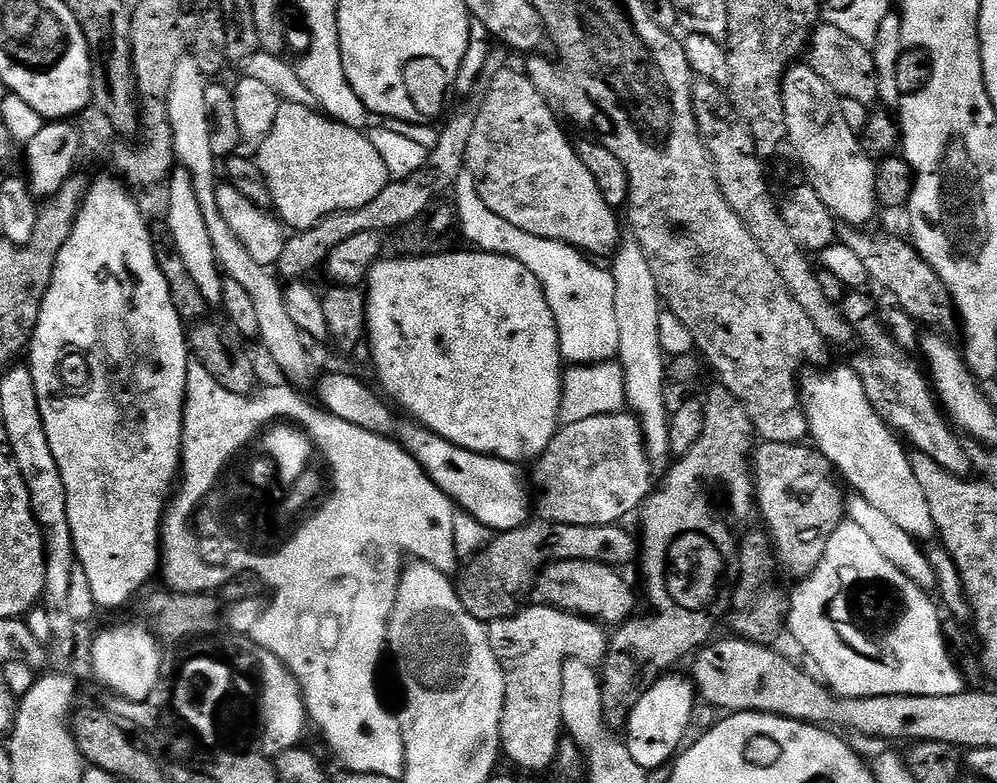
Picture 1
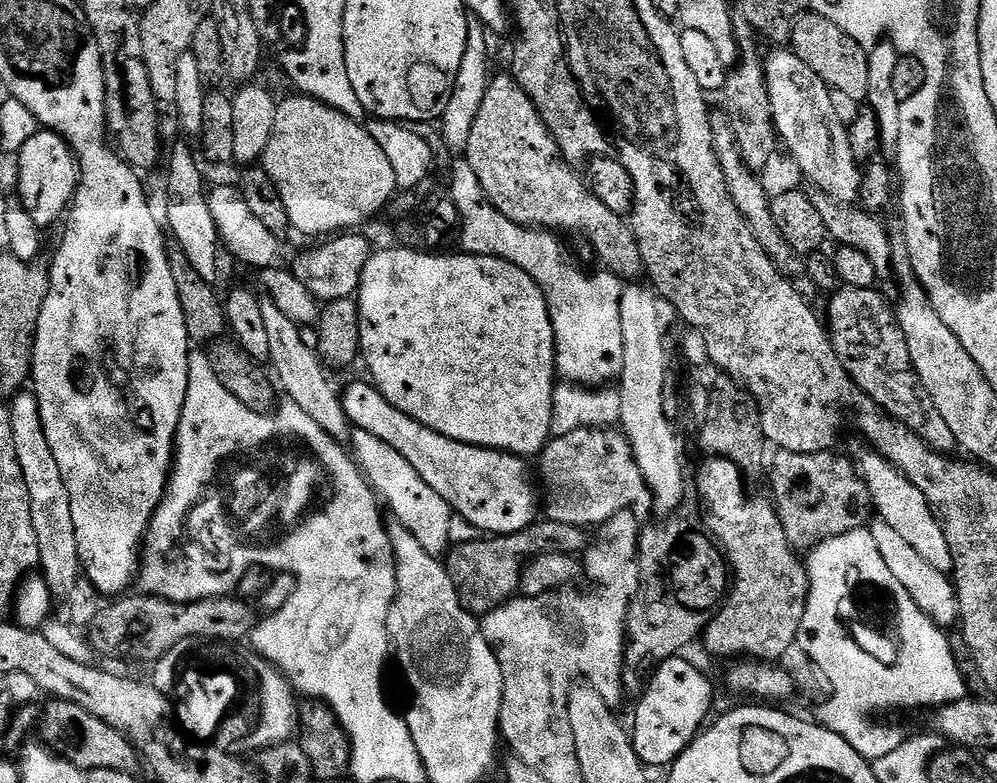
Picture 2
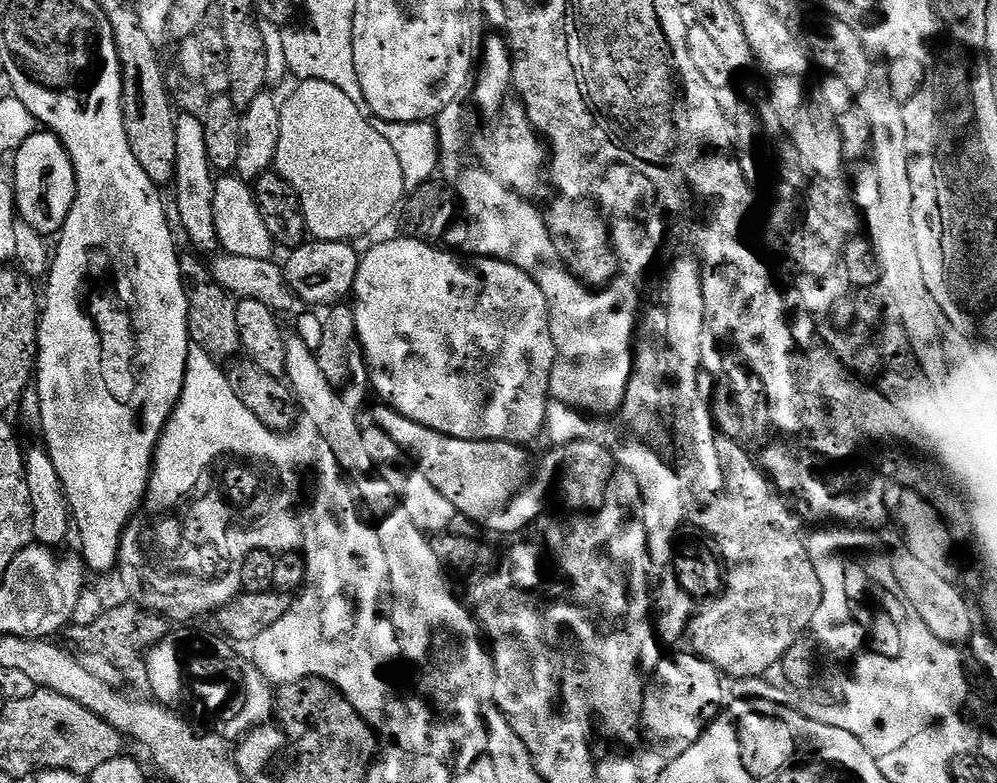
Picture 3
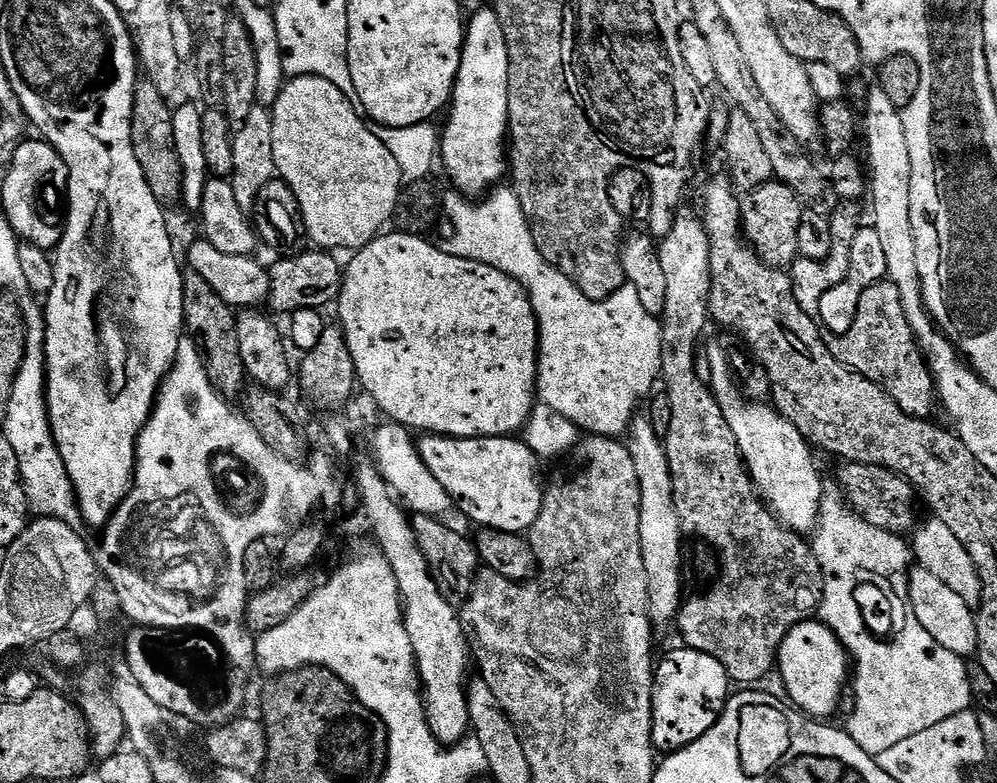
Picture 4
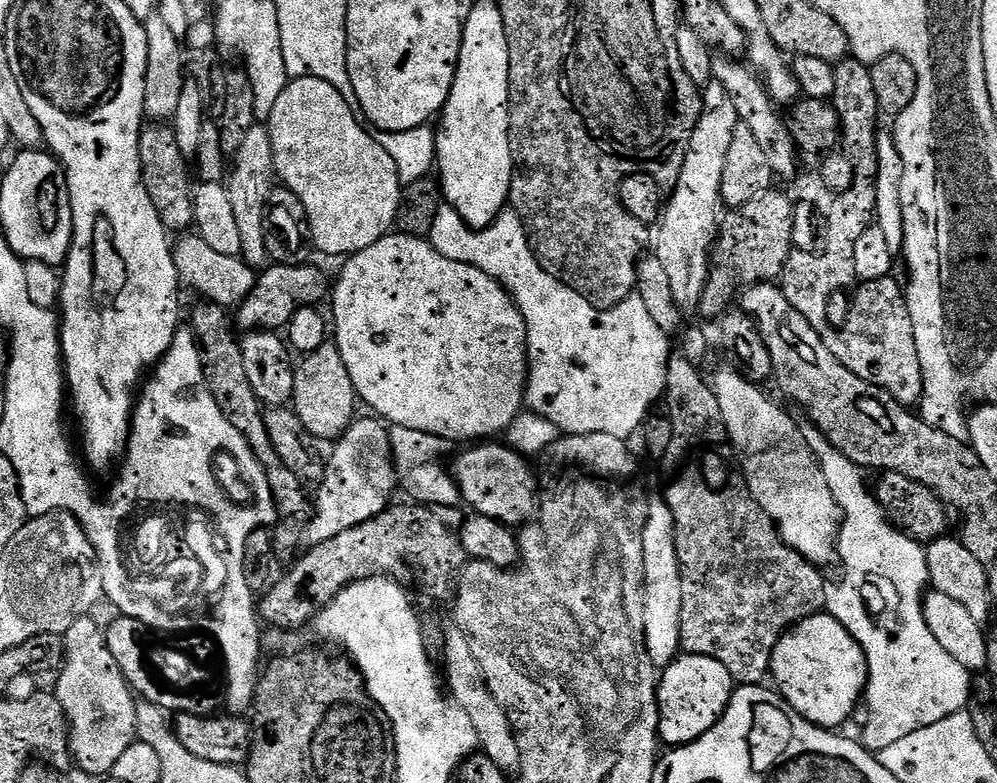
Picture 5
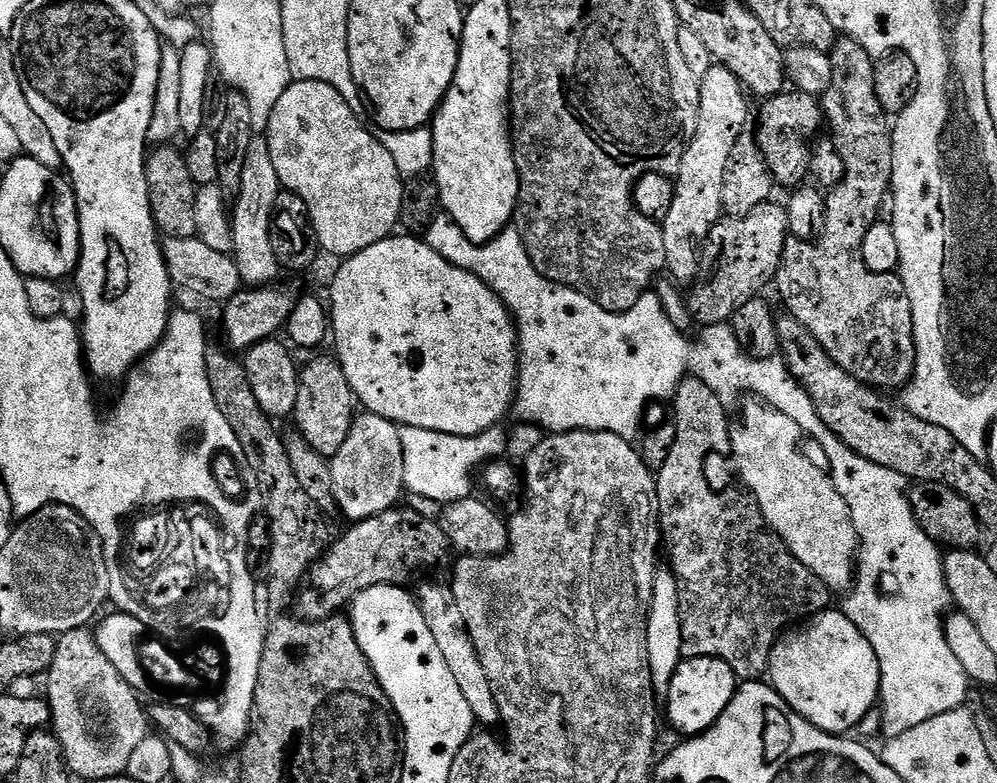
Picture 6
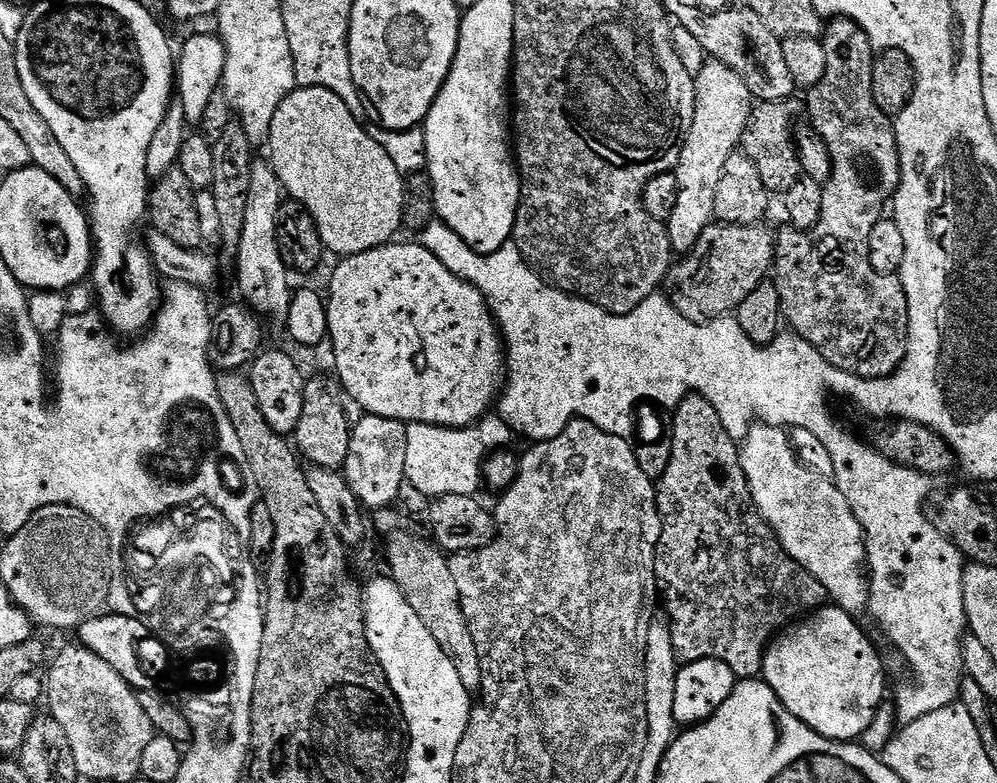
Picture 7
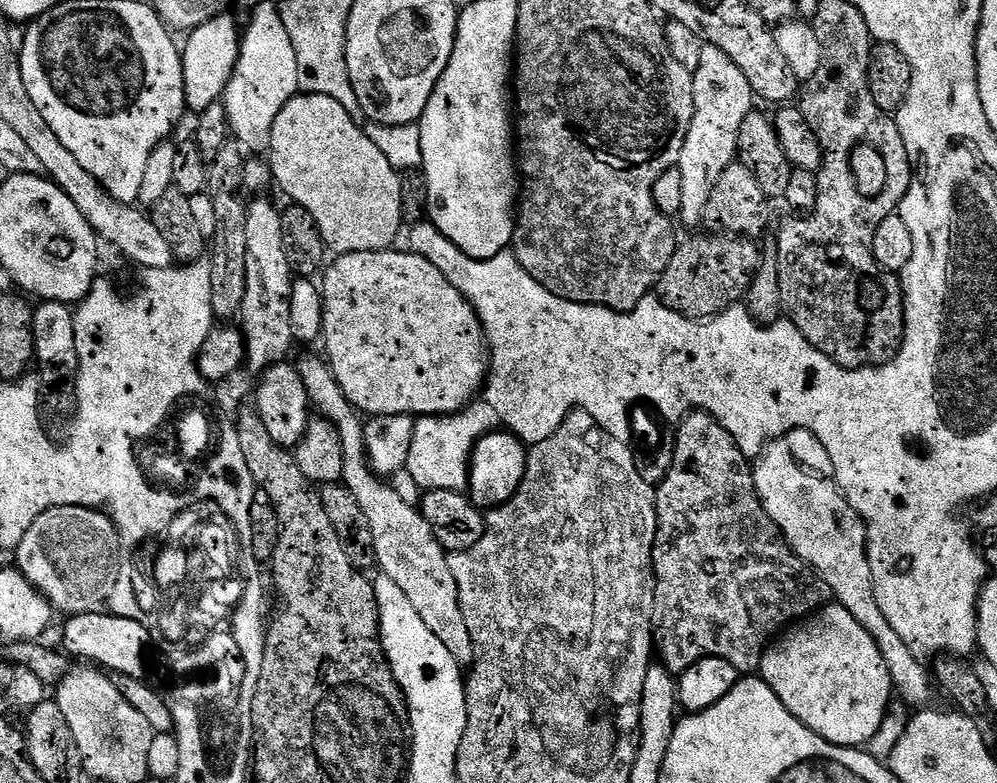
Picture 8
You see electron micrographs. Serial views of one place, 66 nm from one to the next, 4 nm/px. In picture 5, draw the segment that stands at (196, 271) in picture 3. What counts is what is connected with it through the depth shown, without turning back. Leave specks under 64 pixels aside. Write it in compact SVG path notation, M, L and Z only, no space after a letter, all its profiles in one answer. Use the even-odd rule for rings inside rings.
M200 302L192 312L190 331L200 347L200 361L204 367L206 386L210 394L214 394L214 402L218 402L218 410L226 414L234 430L243 434L250 450L254 450L254 458L258 458L258 462L262 462L266 470L278 517L278 523L274 528L274 548L279 555L281 552L282 555L288 556L296 547L301 547L302 533L310 519L310 500L308 504L308 496L303 492L305 489L302 487L302 481L287 468L282 458L278 458L278 453L274 451L274 442L270 442L270 434L266 434L265 411L262 409L260 399L254 394L254 386L250 386L246 366L242 366L242 350L240 340L234 331L233 317L229 309L220 304Z

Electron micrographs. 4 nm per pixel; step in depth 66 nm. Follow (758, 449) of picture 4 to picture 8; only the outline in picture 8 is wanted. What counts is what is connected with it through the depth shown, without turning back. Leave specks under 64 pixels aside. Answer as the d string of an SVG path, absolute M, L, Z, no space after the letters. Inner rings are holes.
M782 440L765 445L755 459L753 476L763 508L780 528L783 541L814 569L830 587L833 599L849 610L854 620L874 638L886 662L893 691L901 698L899 701L910 708L927 705L924 703L931 698L934 689L931 673L882 614L874 594L873 571L870 570L867 550L867 524L850 506L835 481L811 474L799 466Z

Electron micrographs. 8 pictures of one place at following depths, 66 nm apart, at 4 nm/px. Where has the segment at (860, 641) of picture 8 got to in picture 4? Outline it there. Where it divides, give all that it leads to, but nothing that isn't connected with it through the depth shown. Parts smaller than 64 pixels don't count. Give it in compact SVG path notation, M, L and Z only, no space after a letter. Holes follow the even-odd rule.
M816 618L803 620L790 630L790 634L786 634L786 638L782 638L782 646L776 655L776 668L778 673L780 672L780 680L784 683L785 690L788 691L787 699L799 711L819 720L828 718L839 706L840 695L843 694L844 688L846 692L846 685L850 680L850 657L847 650L842 646L840 639Z

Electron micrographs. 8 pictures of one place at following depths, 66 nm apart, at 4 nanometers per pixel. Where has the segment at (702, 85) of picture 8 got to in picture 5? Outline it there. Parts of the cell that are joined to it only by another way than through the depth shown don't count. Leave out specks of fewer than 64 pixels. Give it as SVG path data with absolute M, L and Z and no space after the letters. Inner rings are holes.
M715 82L703 85L700 117L688 143L688 153L678 165L680 177L676 180L676 193L669 200L667 197L654 232L654 255L666 269L674 302L685 314L699 309L702 290L708 281L712 246L722 216L722 169L726 166L726 154L730 151L734 130L740 123L738 110L734 110L734 102L730 102L730 94Z

